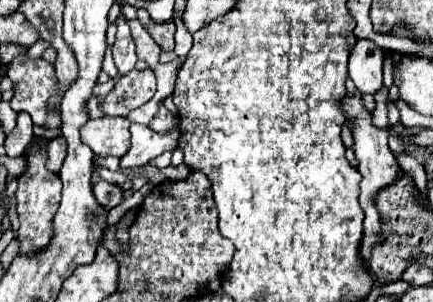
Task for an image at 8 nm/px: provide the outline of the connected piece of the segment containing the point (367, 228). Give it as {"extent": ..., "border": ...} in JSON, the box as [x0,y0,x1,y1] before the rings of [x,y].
{"extent":[343,95,404,265],"border":[[[355,95],[355,97],[343,97],[343,113],[345,117],[353,123],[353,137],[355,137],[355,157],[359,161],[357,165],[357,171],[363,175],[361,179],[361,195],[359,195],[359,203],[361,203],[361,209],[365,213],[365,221],[363,221],[363,239],[359,243],[359,255],[363,259],[365,265],[369,265],[369,257],[379,241],[379,233],[383,231],[381,229],[381,215],[379,215],[379,209],[377,209],[377,201],[375,197],[387,189],[387,185],[393,185],[395,181],[399,181],[399,177],[403,177],[401,173],[401,167],[395,159],[395,155],[391,153],[389,145],[387,145],[387,137],[389,133],[394,131],[399,133],[404,130],[404,126],[401,122],[390,127],[390,129],[377,129],[373,123],[371,123],[371,113],[361,105],[361,95]]]}

